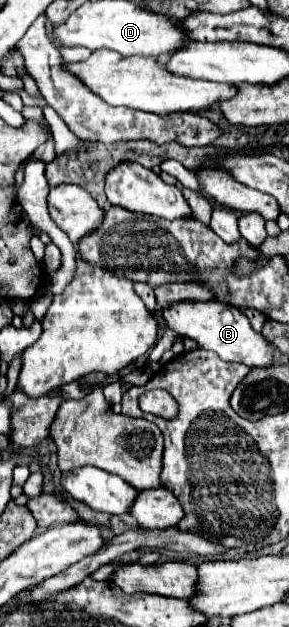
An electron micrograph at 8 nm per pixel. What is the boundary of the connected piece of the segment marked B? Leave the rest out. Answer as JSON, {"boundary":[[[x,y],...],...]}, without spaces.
{"boundary":[[[217,299],[211,301],[179,301],[161,311],[165,325],[179,333],[181,337],[195,339],[201,349],[215,351],[225,361],[237,361],[247,367],[269,367],[273,363],[271,349],[267,347],[267,339],[251,329],[245,315],[231,307],[229,303],[221,303]]]}

